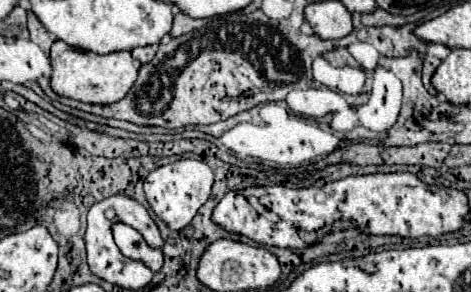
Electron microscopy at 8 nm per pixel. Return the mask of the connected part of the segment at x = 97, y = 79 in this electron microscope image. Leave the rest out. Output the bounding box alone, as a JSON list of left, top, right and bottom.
[51,40,139,104]

